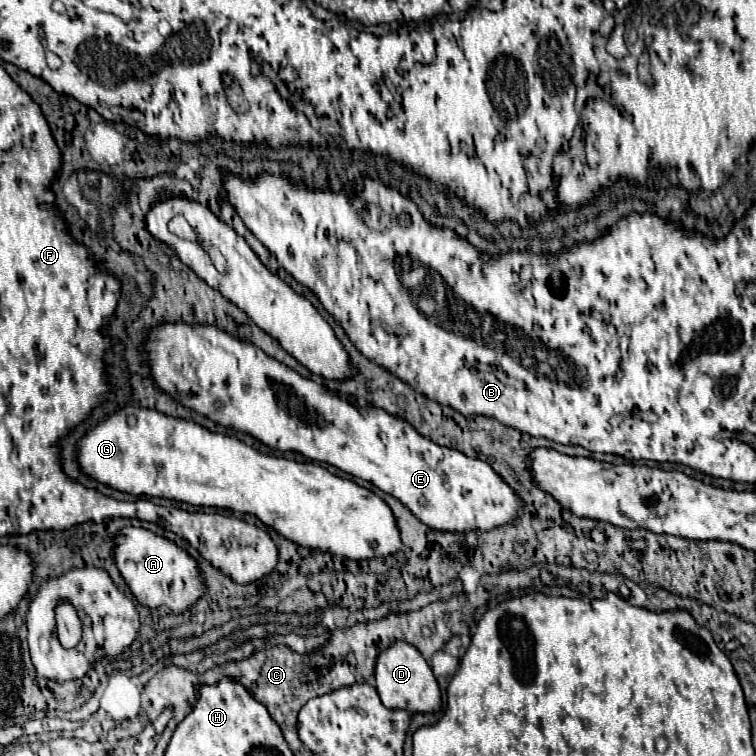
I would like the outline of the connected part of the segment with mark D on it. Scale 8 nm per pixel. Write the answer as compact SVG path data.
M395 641L389 649L377 655L375 679L377 679L377 693L385 707L405 709L411 713L435 713L441 707L441 691L431 667L421 657L421 653L405 641Z

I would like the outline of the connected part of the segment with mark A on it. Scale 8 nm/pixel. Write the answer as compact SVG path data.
M129 527L115 537L115 563L129 583L129 589L139 599L141 605L147 605L151 609L165 607L173 613L185 611L189 605L193 605L201 593L203 583L197 573L195 561L179 549L175 543L143 529L143 527Z

